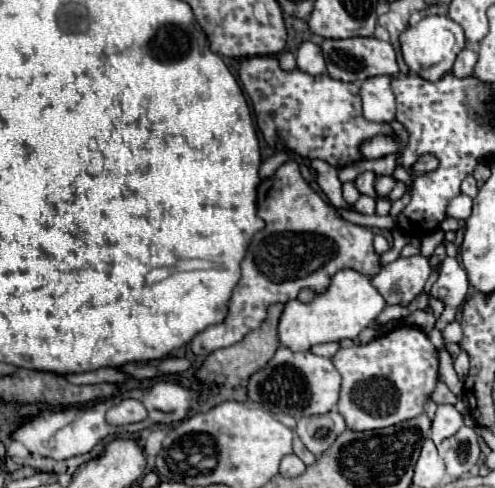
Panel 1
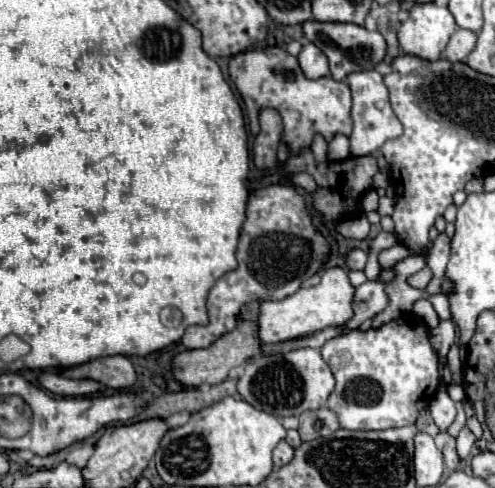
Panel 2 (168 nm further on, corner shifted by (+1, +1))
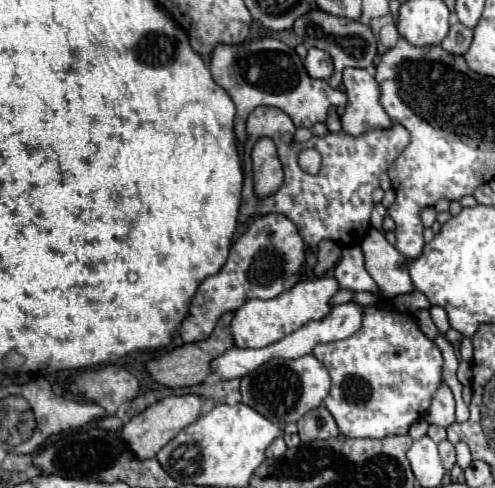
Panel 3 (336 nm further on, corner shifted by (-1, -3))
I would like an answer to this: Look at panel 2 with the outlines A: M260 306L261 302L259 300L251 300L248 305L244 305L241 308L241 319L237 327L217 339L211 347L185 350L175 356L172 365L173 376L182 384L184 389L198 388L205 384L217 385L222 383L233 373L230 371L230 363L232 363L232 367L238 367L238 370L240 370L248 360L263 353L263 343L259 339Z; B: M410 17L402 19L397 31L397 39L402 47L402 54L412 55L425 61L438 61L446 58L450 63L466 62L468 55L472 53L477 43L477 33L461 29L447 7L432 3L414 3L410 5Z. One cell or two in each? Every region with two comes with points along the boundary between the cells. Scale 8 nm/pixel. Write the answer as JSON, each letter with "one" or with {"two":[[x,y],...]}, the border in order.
{"A":"one","B":{"two":[[459,28],[449,38],[442,53],[443,57]]}}

